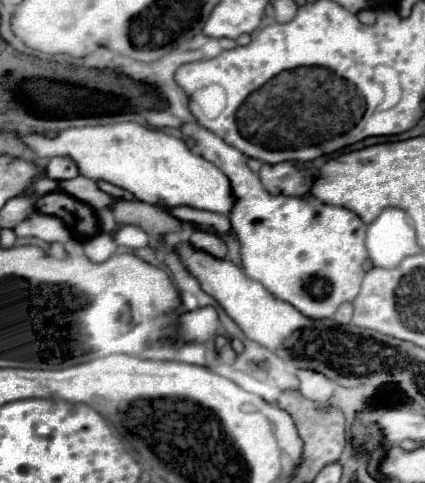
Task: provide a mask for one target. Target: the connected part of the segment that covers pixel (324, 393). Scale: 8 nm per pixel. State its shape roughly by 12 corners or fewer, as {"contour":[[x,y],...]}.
{"contour":[[297,369],[299,391],[327,403],[337,387],[313,369]]}

